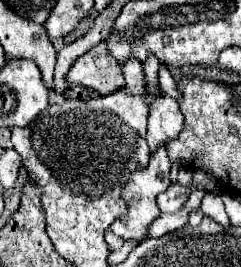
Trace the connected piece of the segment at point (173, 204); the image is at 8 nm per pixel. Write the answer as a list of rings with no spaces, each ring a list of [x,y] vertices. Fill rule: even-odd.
[[[170,184],[164,192],[158,194],[158,206],[162,212],[168,212],[168,214],[174,214],[174,212],[180,212],[186,204],[190,196],[190,188],[186,186],[180,186],[180,184]]]

